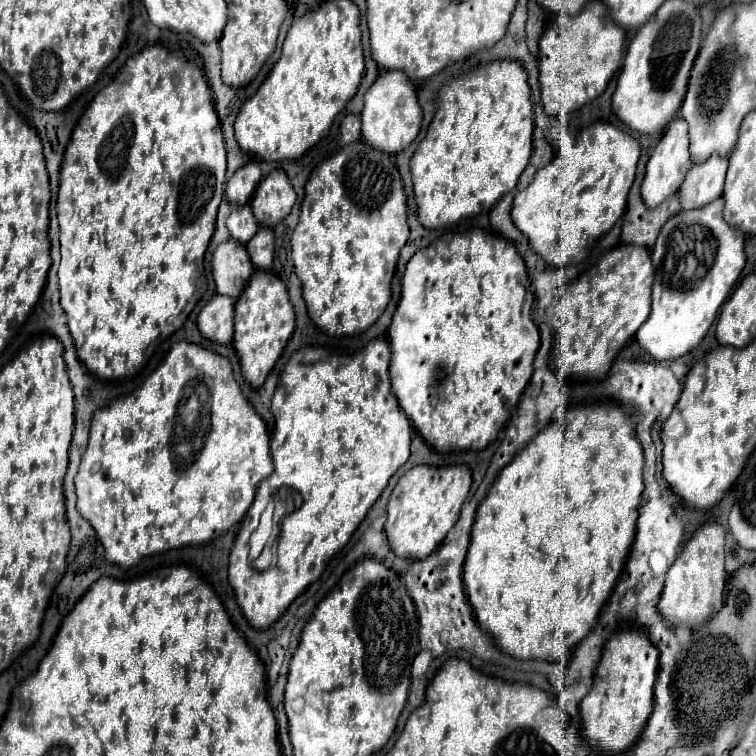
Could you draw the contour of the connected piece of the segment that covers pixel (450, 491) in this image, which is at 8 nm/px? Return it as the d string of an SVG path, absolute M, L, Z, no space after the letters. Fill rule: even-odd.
M466 465L412 467L404 477L400 477L388 501L388 519L384 523L384 533L390 549L398 557L406 559L422 559L428 557L434 549L438 549L438 545L442 545L442 541L446 539L448 531L460 519L460 509L468 497L470 483L472 477Z

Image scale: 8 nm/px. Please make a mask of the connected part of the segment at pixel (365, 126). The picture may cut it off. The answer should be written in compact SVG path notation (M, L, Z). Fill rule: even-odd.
M384 71L374 81L374 85L364 95L364 109L362 109L362 137L374 149L382 149L382 153L396 155L404 151L420 133L422 123L422 109L418 105L416 89L408 81L406 73L402 71Z

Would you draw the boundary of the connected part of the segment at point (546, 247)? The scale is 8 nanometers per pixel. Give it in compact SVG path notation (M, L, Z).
M594 123L586 131L580 133L578 143L574 149L562 149L550 165L540 169L540 173L532 179L532 183L514 197L512 217L514 225L522 229L522 235L528 237L530 247L538 253L548 265L566 267L584 261L590 255L590 245L594 245L602 235L606 235L618 217L626 209L626 197L630 185L636 177L636 165L640 159L640 145L638 141L624 133L622 129L610 123Z

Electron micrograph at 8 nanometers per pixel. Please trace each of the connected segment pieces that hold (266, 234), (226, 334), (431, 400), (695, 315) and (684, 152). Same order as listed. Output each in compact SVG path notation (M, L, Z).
M260 227L258 233L246 243L250 259L256 269L268 271L274 259L274 233L268 227Z
M214 295L198 313L198 329L212 343L228 345L232 341L232 327L234 327L234 299L230 297Z
M472 229L464 235L460 233L448 233L440 237L430 247L418 251L412 261L406 267L404 279L402 279L402 299L394 311L390 329L388 329L388 341L392 349L392 361L390 361L390 379L392 379L392 391L398 397L400 407L408 415L408 419L414 423L418 433L424 437L424 441L436 451L436 453L460 453L460 451L482 451L490 441L498 437L498 431L508 421L512 409L518 405L520 395L524 387L528 385L532 377L532 363L534 355L540 347L540 335L532 321L532 305L534 305L534 293L530 289L528 271L524 265L524 259L516 251L516 247L496 235L490 235L482 229Z
M720 197L702 209L682 211L662 227L656 239L652 313L636 333L640 347L656 361L678 359L702 343L746 265L744 235L730 229L722 219L722 209Z
M676 117L670 123L670 127L666 129L666 133L662 135L658 147L654 149L654 153L648 161L646 175L642 181L642 199L646 201L646 205L660 205L662 201L666 201L666 197L674 195L680 189L690 167L692 167L692 161L690 161L690 153L688 153L688 125L682 117Z

